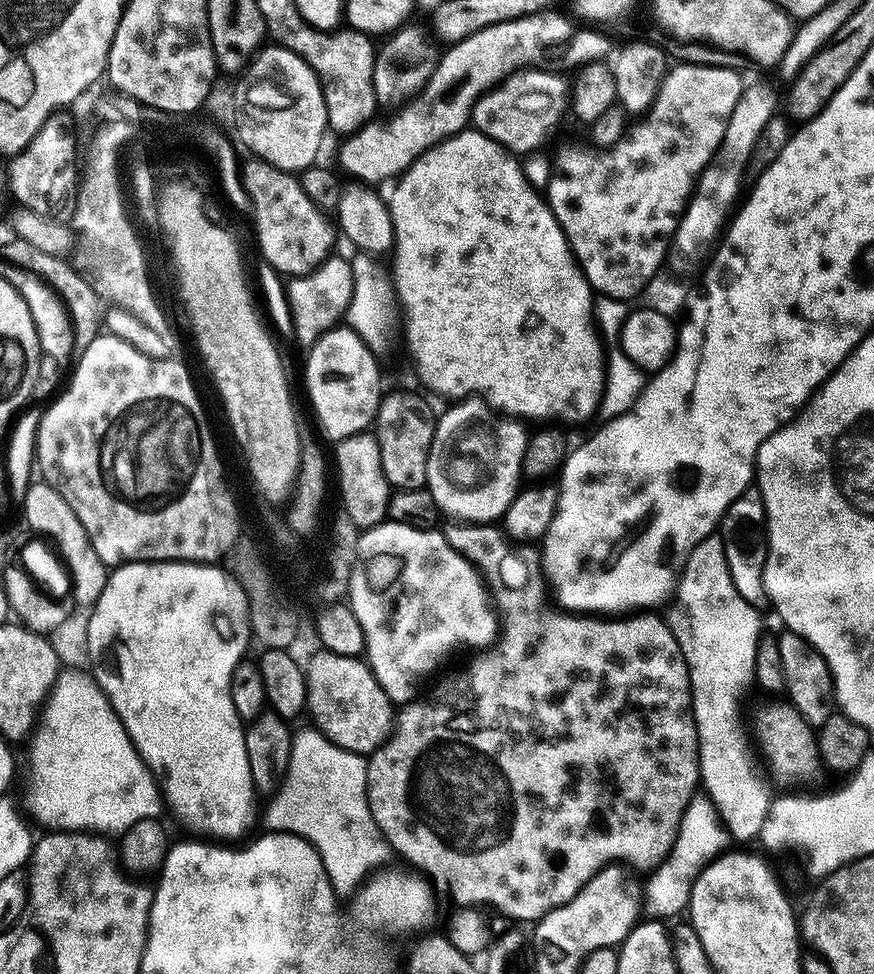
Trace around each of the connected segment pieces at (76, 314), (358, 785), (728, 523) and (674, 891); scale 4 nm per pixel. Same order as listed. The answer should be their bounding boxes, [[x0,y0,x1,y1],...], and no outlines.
[[2,239,105,350],[262,727,390,898],[718,486,770,610],[642,792,729,918]]

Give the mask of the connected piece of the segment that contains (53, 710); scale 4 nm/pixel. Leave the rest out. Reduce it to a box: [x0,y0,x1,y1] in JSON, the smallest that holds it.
[24,668,161,838]

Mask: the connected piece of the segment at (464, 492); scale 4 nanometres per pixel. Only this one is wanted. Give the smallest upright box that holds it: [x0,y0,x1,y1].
[426,398,529,524]

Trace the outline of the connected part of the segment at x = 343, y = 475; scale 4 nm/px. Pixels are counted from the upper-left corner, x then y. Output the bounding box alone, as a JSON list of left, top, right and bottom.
[336,431,390,530]

